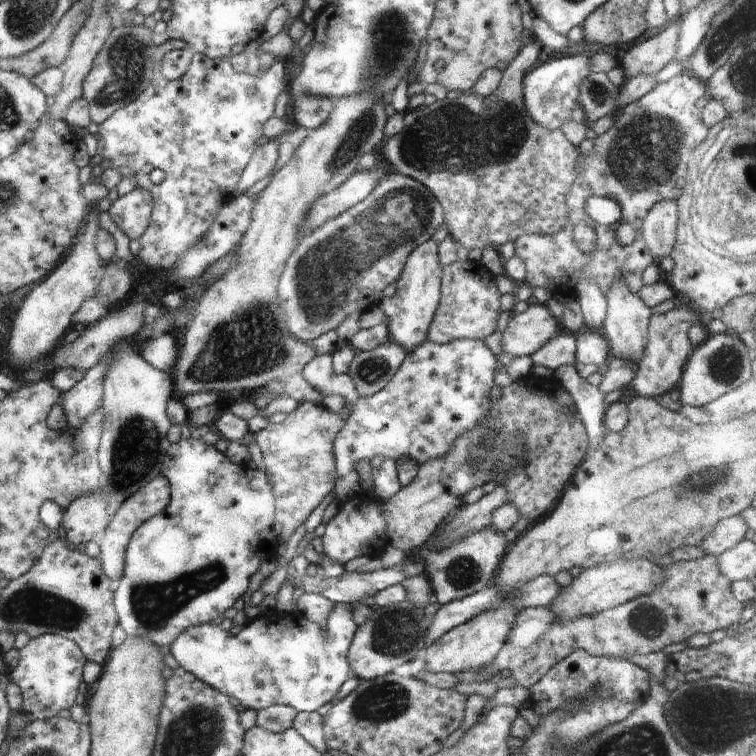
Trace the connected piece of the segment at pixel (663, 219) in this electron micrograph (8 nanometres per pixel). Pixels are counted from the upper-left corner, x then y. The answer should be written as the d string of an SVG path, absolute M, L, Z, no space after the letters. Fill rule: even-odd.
M662 200L644 218L639 231L656 261L668 256L676 244L678 215L677 201Z

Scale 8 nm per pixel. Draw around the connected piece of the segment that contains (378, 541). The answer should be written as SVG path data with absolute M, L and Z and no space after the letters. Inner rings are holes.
M357 499L342 502L337 514L323 529L323 554L342 565L360 556L379 558L389 545L382 505L376 502L361 502Z

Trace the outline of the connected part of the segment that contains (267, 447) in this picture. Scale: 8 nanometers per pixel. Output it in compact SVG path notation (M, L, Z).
M300 404L294 412L286 416L281 423L268 423L266 428L257 432L255 441L263 454L265 473L269 480L275 500L274 534L278 536L281 547L288 542L294 531L310 516L327 493L332 492L336 482L336 457L334 456L334 439L345 423L344 413L330 412L324 405Z

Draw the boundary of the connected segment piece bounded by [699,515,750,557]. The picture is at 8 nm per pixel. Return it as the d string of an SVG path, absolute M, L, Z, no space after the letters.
M740 515L729 516L720 520L699 546L706 555L717 557L744 540L748 530L750 530L749 526Z

